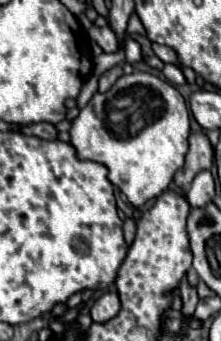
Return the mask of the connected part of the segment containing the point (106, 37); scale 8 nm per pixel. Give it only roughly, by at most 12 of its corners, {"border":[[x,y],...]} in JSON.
{"border":[[89,27],[89,37],[105,51],[117,51],[111,27]]}

